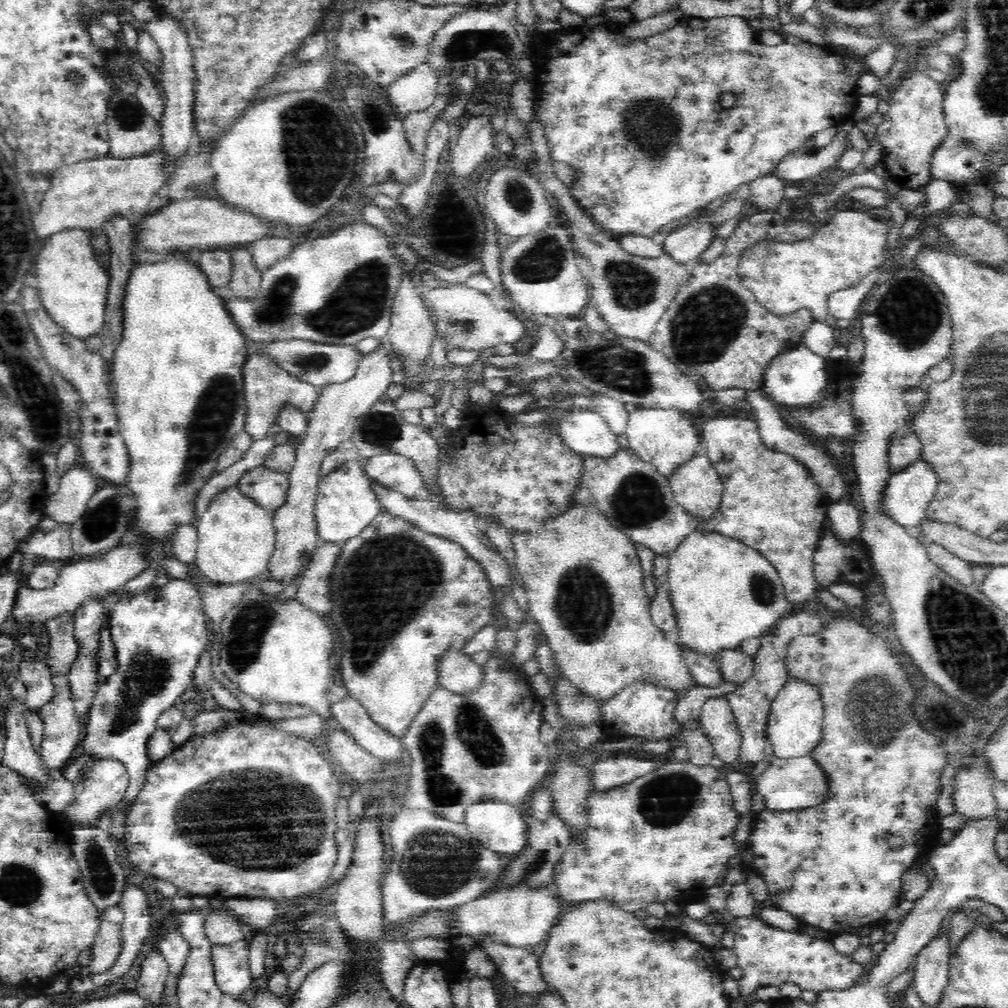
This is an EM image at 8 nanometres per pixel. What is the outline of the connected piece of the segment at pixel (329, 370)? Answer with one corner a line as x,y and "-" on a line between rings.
274,340
274,342
248,342
248,352
264,351
270,353
284,369
294,373
304,381
319,388
330,384
342,384
352,380
360,368
362,358
367,356
358,349
358,345
338,345
315,343
310,340

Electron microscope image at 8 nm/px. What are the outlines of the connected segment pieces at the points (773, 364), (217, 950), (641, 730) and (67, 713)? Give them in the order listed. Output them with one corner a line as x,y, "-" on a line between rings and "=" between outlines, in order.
802,346
781,352
770,360
763,376
764,392
772,400
784,402
790,406
817,403
821,399
821,392
826,386
828,375
829,369
823,358
=
249,939
228,945
213,944
211,959
219,992
241,1000
248,989
255,987
248,969
249,956
=
636,682
626,686
613,700
600,704
602,717
604,717
602,722
610,734
610,740
616,736
627,737
633,734
649,738
651,742
658,742
668,735
677,734
682,724
675,722
673,714
679,698
680,695
673,690
660,688
654,684
=
52,675
51,681
54,685
53,695
37,712
42,721
44,735
40,755
46,767
62,769
70,762
70,754
72,754
74,746
79,740
80,723
75,715
75,705
68,675

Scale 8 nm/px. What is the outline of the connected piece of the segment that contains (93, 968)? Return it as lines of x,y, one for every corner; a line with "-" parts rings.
101,919
101,928
91,950
94,960
89,966
90,973
99,975
110,970
122,950
121,925
104,922

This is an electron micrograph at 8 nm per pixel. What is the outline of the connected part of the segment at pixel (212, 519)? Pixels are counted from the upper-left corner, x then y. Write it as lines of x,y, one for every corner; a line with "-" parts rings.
236,486
222,492
194,523
197,528
194,570
202,576
214,583
230,585
245,583
266,572
276,542
272,512
260,508

